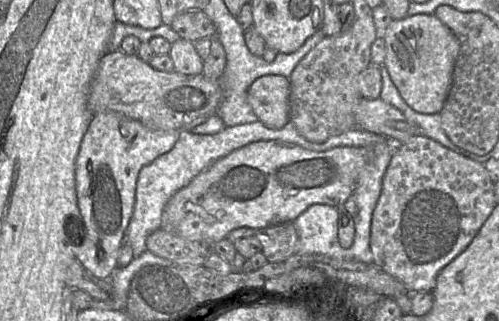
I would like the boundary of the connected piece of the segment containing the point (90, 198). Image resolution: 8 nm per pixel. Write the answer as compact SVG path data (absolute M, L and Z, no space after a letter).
M103 111L93 114L75 163L77 205L85 225L85 237L82 242L74 243L74 256L94 276L104 279L111 277L116 271L120 248L133 215L139 172L157 157L170 151L182 130L189 130L189 126L179 130L151 130L141 122L120 113Z

